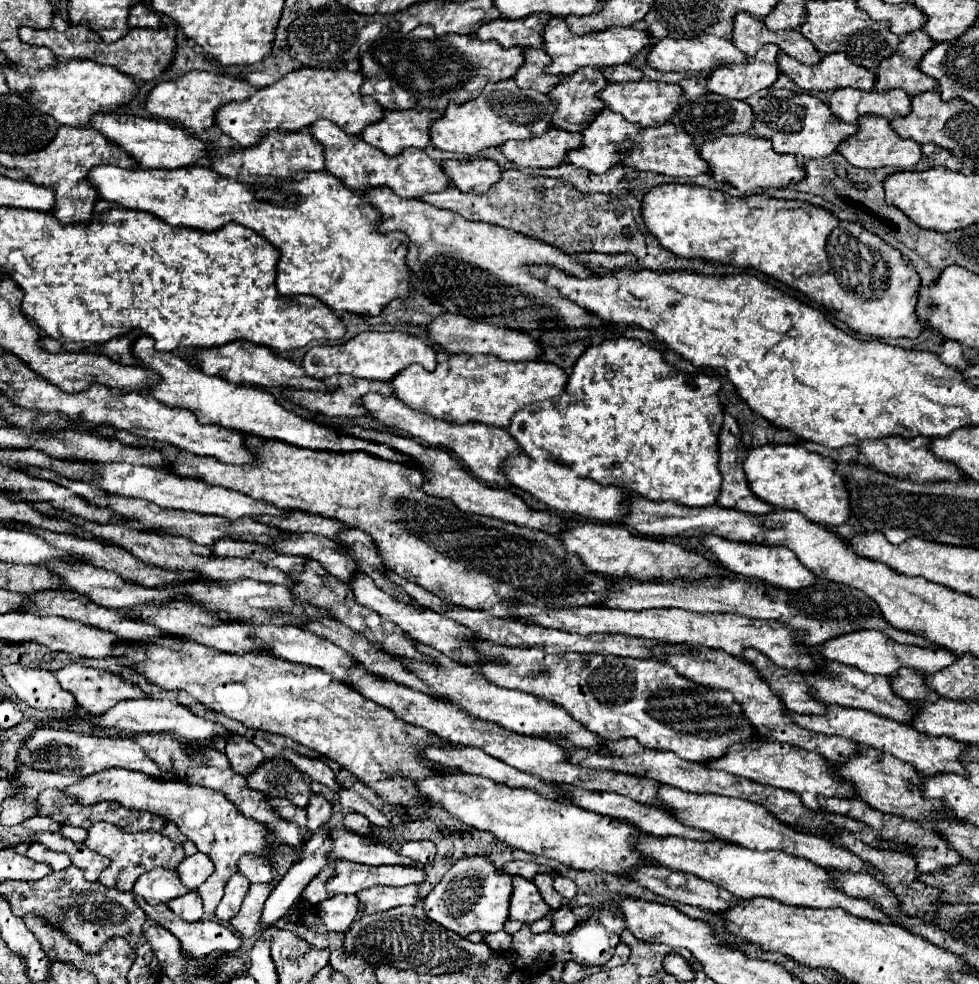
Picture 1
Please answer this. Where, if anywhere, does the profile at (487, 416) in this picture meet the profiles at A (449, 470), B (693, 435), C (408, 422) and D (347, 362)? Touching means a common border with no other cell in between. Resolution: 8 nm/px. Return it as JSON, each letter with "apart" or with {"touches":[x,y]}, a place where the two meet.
{"A":"apart","B":{"touches":[538,401]},"C":{"touches":[444,419]},"D":{"touches":[409,366]}}

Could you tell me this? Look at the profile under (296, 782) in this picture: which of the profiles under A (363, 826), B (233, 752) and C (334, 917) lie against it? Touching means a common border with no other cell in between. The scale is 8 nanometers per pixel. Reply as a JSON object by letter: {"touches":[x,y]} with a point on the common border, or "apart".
{"A":"apart","B":{"touches":[255,768]},"C":"apart"}

